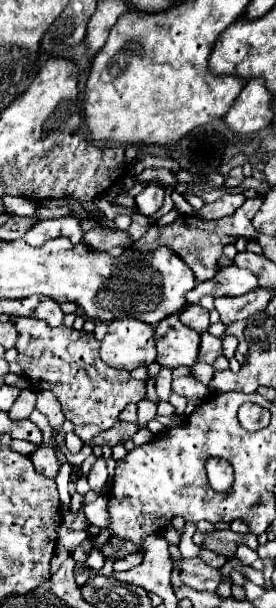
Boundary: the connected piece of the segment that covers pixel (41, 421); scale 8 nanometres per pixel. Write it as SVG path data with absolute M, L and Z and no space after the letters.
M35 410L30 415L29 420L34 422L34 424L36 424L40 428L40 430L43 434L42 444L55 450L54 442L52 441L52 438L51 438L52 430L51 430L51 427L49 425L47 418L43 414L41 414L39 411Z

